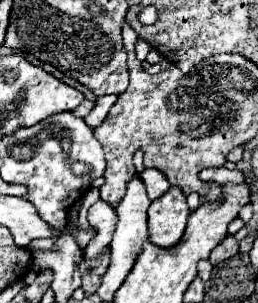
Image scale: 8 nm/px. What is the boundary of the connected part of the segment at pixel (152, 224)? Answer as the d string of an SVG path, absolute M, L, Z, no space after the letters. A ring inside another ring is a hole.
M171 187L149 205L149 241L163 249L179 243L189 213L183 191L179 187Z

